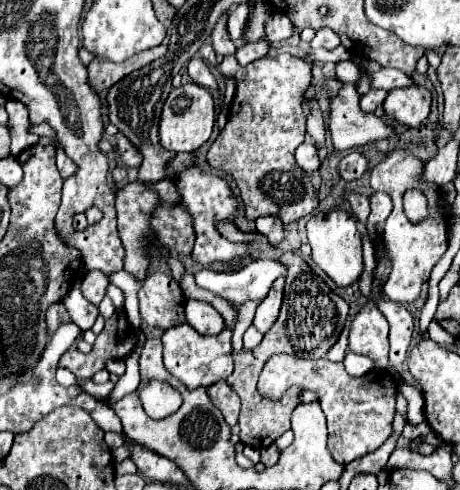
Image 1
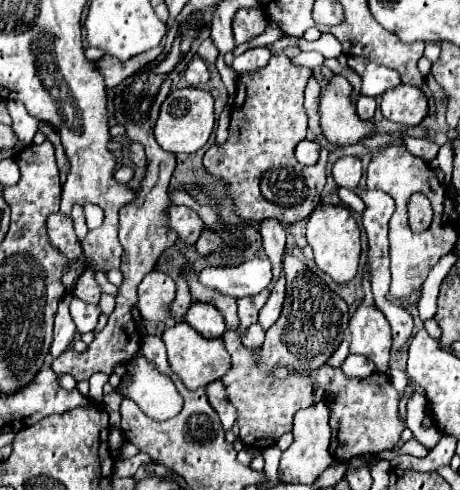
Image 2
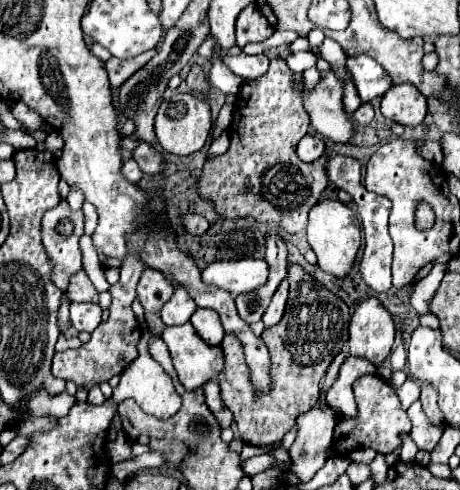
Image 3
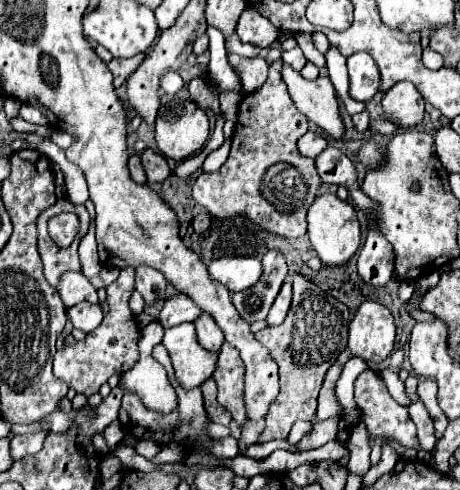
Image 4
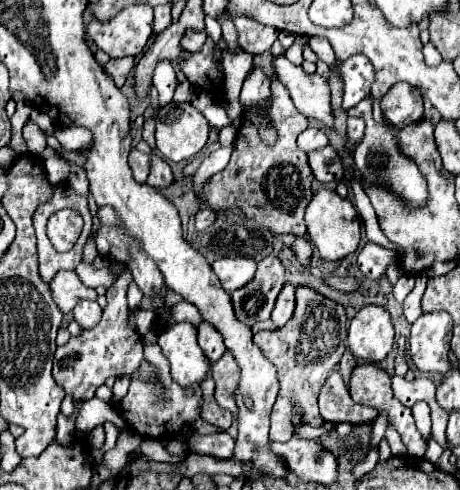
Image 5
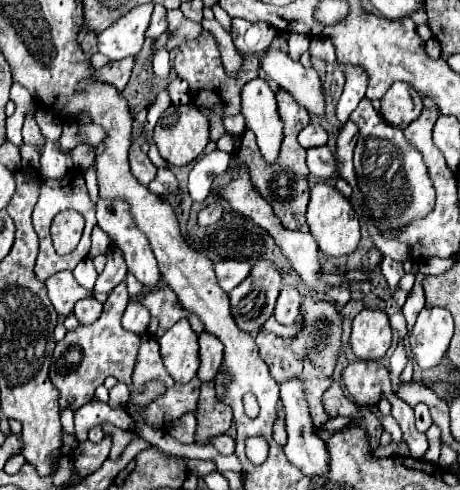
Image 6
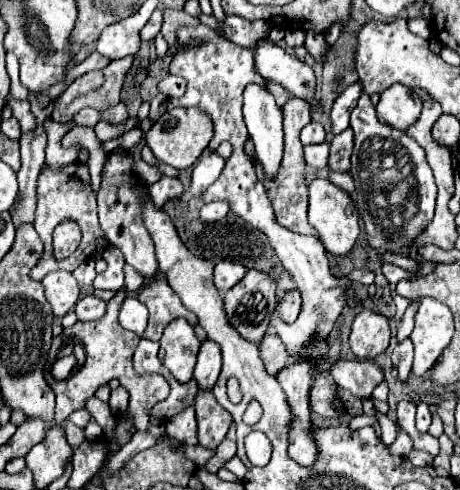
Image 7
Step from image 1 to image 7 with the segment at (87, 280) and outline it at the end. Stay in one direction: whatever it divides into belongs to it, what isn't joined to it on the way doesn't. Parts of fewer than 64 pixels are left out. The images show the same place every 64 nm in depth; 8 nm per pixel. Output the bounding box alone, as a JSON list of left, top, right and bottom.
[42,270,80,316]

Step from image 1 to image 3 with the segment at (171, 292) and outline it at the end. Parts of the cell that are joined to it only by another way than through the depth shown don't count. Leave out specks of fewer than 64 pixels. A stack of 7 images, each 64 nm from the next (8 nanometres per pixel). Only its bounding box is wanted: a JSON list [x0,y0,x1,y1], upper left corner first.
[138,268,172,312]

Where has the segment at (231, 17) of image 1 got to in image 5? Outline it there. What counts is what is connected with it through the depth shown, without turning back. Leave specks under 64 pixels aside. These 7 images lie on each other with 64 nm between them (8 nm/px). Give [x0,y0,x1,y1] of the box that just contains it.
[234,16,278,54]

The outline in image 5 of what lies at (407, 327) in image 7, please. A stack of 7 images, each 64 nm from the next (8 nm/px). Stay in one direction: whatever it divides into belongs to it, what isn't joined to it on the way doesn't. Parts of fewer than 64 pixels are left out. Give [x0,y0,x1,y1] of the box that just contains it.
[403,274,427,324]

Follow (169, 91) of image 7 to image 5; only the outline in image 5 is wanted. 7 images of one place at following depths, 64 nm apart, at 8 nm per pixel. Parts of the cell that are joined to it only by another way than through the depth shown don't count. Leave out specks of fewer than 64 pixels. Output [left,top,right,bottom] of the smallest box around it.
[174,80,192,102]

